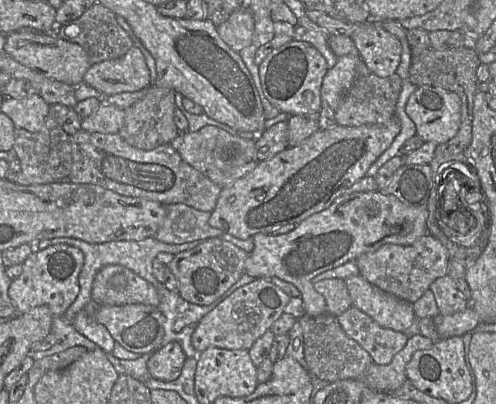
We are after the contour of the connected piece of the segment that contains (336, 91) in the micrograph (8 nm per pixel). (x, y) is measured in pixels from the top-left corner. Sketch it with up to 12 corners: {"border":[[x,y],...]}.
{"border":[[337,58],[321,86],[335,111],[351,88],[358,59]]}

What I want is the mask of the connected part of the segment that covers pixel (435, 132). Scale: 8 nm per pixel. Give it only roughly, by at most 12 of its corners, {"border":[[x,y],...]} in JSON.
{"border":[[418,86],[405,112],[424,142],[442,144],[461,123],[460,97]]}

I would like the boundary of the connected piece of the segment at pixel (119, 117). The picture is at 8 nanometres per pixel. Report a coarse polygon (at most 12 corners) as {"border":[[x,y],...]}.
{"border":[[101,101],[81,130],[118,133],[125,111]]}

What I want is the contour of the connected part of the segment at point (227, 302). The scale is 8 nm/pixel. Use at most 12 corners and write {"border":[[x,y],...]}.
{"border":[[255,278],[202,317],[192,334],[209,347],[249,350],[290,298]]}

